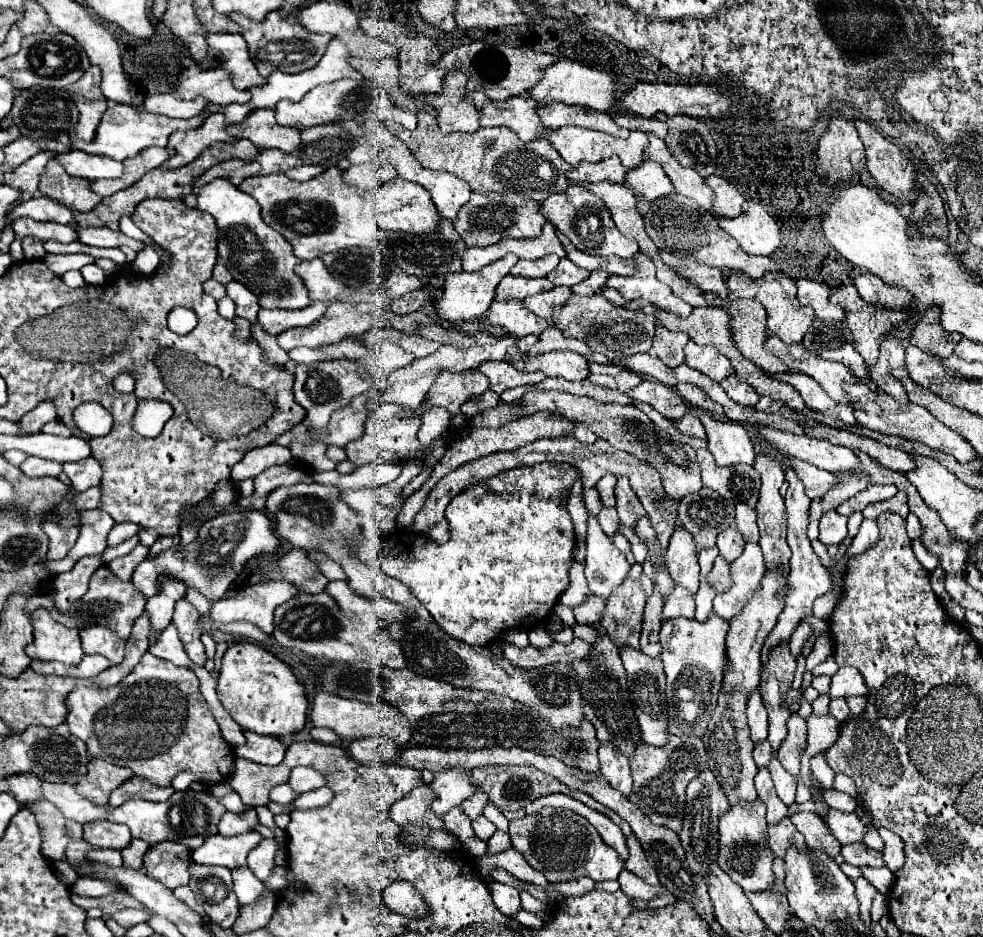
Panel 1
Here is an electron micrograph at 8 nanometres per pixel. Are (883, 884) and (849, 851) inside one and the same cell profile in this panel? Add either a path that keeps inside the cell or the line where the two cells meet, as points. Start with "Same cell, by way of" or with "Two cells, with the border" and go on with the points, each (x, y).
Two cells, with the border (861, 868), (880, 868), (885, 866)

